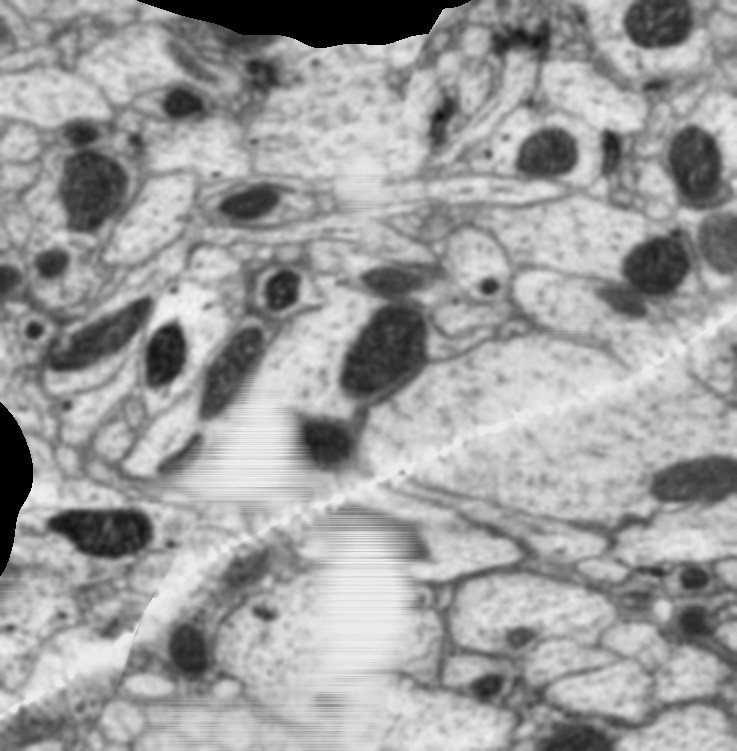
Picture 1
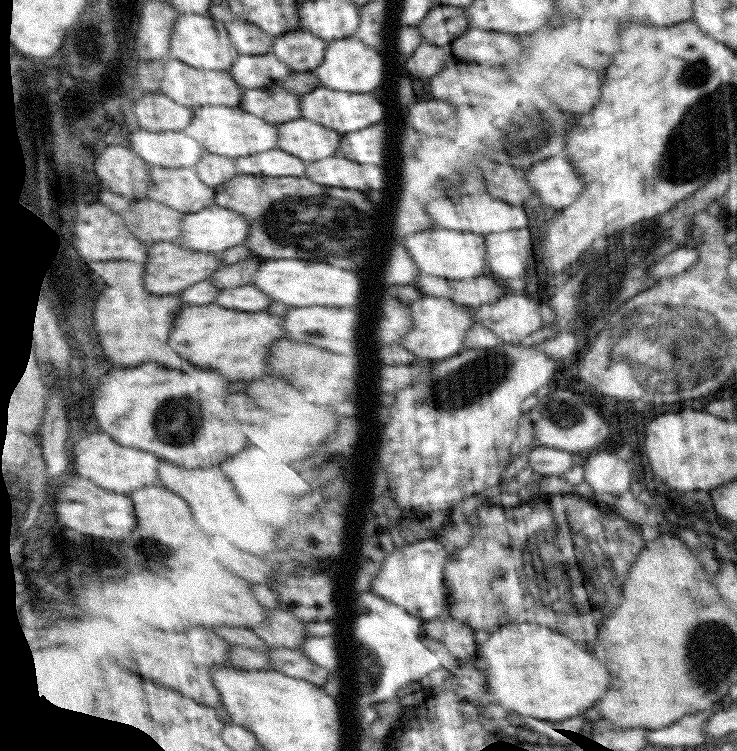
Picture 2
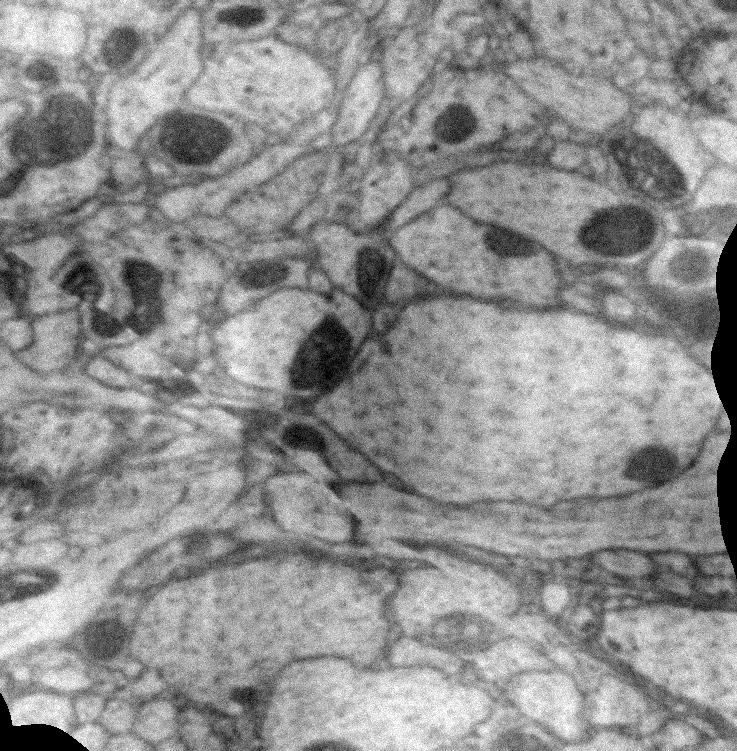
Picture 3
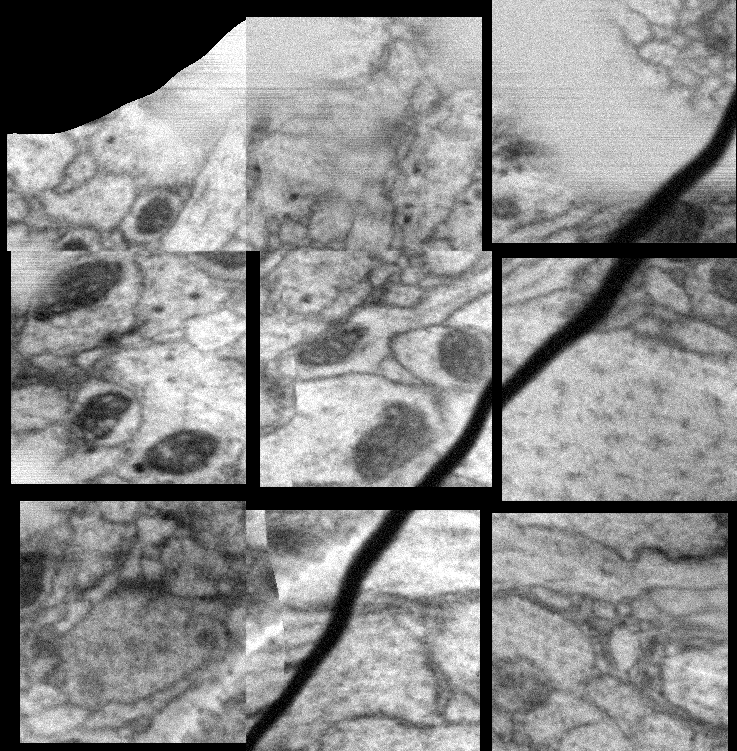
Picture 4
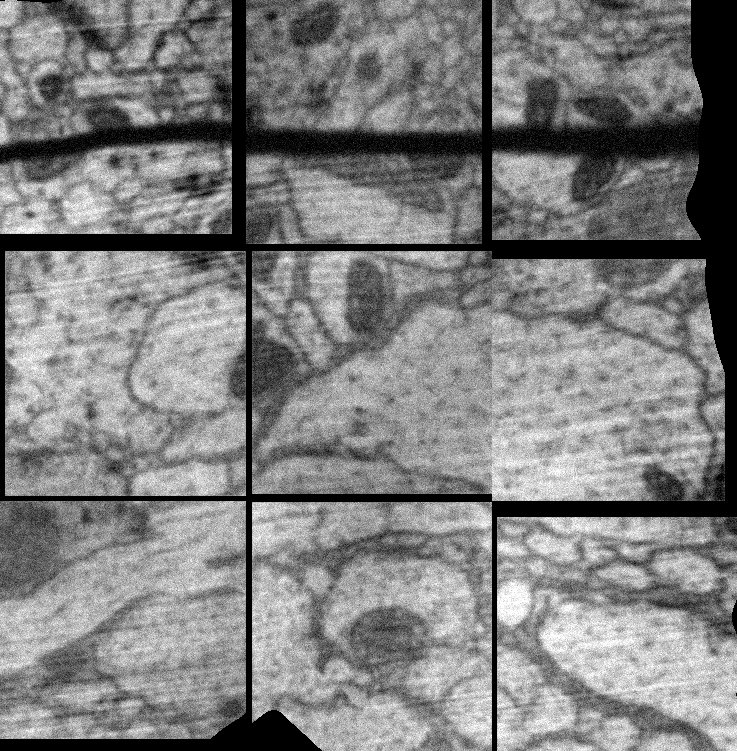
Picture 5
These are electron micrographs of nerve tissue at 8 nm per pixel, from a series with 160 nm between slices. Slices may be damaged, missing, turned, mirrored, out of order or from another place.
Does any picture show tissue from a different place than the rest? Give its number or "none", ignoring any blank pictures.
2

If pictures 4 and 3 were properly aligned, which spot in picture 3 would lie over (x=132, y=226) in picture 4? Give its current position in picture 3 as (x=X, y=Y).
(x=100, y=64)

